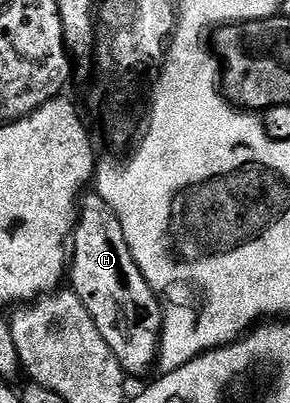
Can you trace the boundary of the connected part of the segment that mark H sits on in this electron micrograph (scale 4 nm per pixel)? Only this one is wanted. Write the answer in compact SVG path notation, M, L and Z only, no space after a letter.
M97 193L84 194L79 205L75 230L69 244L69 287L77 297L81 297L85 309L89 309L97 329L101 329L101 335L119 358L128 376L139 375L156 366L159 340L163 337L163 305L160 296L152 283L145 281L137 261L133 261L133 253L125 241L125 229L121 229L121 221L117 221L117 213L113 213L109 201Z

